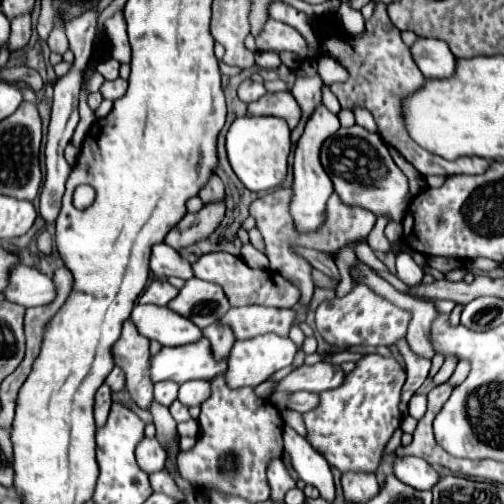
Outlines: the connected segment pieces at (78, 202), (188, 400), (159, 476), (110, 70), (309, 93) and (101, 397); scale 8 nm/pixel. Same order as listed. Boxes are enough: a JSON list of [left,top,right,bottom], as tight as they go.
[[74,185,96,211],[178,379,210,407],[150,471,184,503],[96,59,120,79],[292,57,322,143],[94,385,112,425]]

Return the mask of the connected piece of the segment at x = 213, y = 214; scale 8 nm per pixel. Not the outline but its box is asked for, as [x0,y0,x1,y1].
[164,199,226,251]

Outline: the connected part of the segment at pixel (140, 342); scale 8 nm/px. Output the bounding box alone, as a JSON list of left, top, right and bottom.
[112,319,152,409]

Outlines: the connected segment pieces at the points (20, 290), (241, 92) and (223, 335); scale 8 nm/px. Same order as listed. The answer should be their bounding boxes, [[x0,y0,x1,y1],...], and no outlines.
[[4,265,56,307],[238,79,268,103],[202,323,234,361]]

